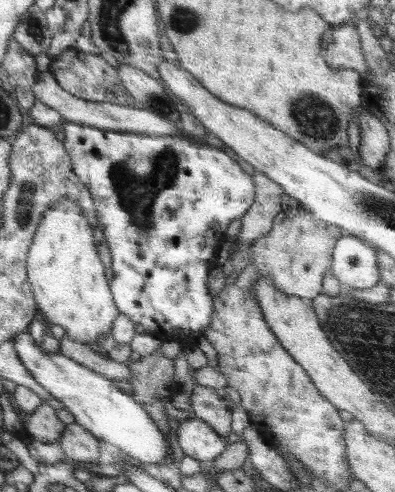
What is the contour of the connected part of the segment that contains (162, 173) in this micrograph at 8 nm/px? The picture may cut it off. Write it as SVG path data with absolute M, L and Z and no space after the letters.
M66 122L63 128L75 171L90 186L101 213L100 226L114 255L111 285L121 314L129 315L162 342L165 319L167 341L176 339L171 333L177 333L185 342L183 350L197 345L213 319L213 297L207 289L207 275L225 239L225 227L233 219L246 215L255 201L251 176L217 146L203 147L181 136L120 132L77 122Z

